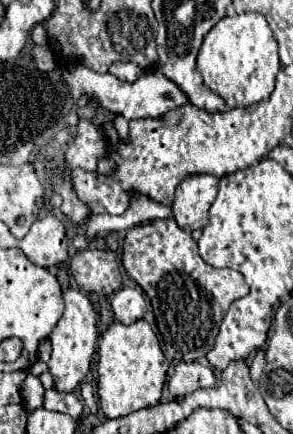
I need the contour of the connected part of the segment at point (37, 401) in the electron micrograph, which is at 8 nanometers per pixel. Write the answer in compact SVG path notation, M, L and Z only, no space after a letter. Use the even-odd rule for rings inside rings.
M27 374L27 378L21 384L21 396L23 396L27 412L43 406L43 392L45 392L45 388L43 388L41 380L33 374Z

